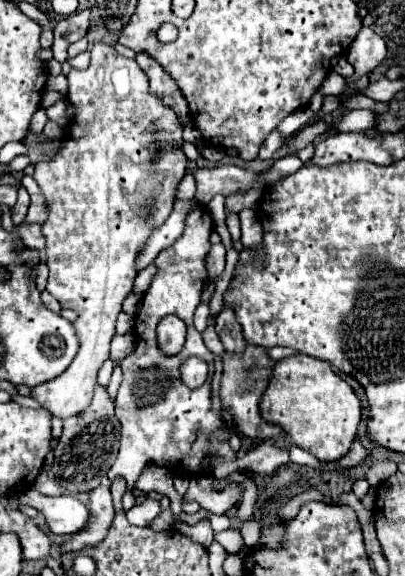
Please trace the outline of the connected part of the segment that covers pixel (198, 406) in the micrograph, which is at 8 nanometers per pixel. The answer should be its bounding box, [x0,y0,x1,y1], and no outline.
[62,203,236,553]

